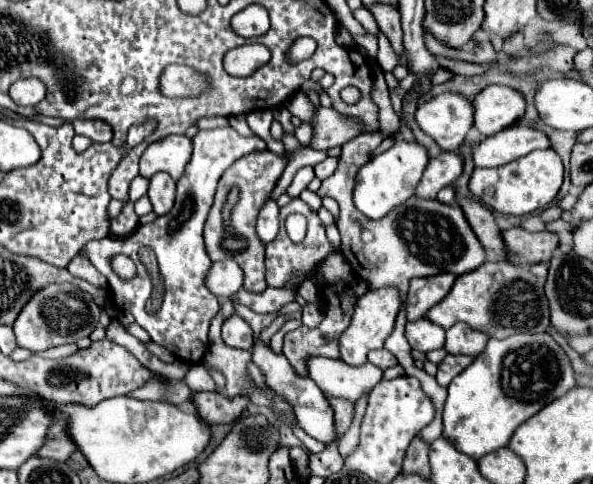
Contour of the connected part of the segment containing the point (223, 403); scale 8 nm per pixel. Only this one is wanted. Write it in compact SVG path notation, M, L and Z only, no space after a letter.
M199 391L191 397L197 413L209 423L233 423L235 417L241 415L241 411L247 407L247 397L229 397L219 391Z

